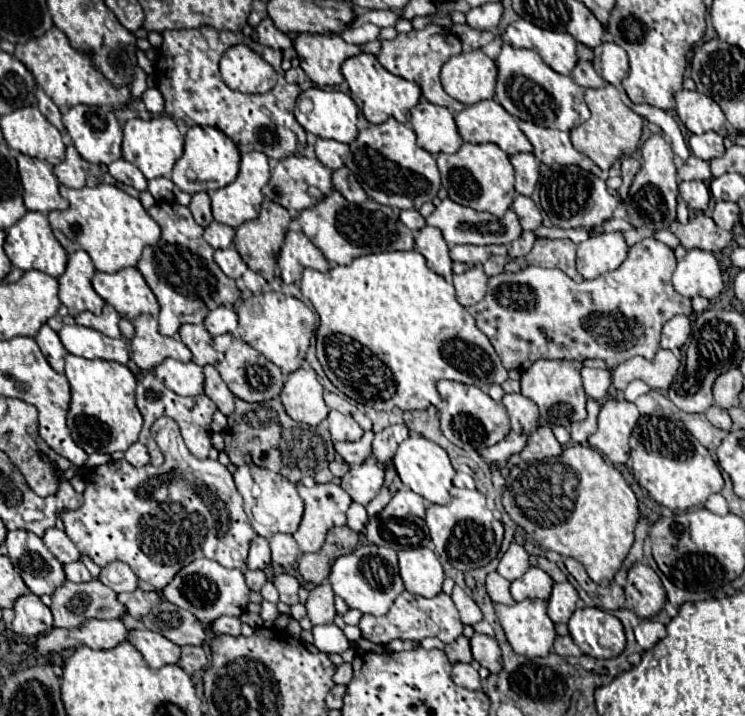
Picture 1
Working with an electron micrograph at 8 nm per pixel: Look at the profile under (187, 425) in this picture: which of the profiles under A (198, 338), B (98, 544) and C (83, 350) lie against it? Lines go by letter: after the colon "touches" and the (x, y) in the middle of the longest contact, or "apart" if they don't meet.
A: apart
B: touches (183, 437)
C: apart

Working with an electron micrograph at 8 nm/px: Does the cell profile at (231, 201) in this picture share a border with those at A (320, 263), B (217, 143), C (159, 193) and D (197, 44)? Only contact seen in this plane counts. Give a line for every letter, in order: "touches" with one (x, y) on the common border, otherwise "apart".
A: apart
B: touches (233, 179)
C: apart
D: touches (256, 150)

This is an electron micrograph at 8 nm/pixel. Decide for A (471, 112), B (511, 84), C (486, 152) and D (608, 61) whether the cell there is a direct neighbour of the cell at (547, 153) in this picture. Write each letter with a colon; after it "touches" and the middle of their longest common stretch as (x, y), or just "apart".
A: touches (525, 135)
B: touches (543, 126)
C: apart
D: apart

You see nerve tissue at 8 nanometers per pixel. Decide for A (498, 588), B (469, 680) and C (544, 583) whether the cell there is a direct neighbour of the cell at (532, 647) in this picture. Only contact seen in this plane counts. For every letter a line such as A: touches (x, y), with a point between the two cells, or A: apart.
A: touches (505, 604)
B: apart
C: touches (532, 598)

